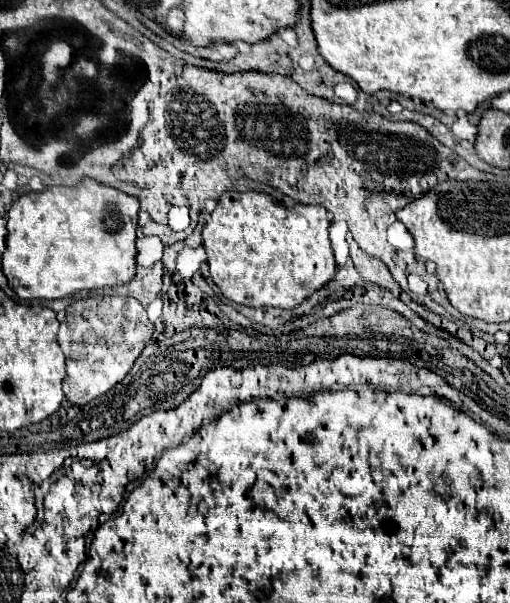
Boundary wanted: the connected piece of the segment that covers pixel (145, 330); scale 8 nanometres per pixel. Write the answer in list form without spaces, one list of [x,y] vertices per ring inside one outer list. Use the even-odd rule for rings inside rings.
[[[93,295],[71,303],[57,333],[67,357],[67,377],[63,379],[67,399],[75,405],[85,405],[107,393],[129,373],[137,355],[141,355],[145,343],[151,339],[151,333],[153,323],[147,319],[147,311],[133,297]]]

